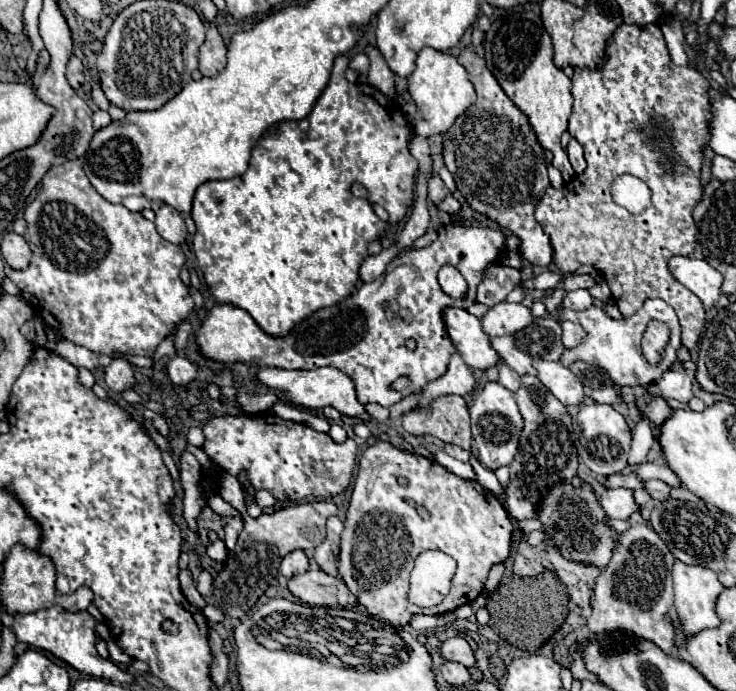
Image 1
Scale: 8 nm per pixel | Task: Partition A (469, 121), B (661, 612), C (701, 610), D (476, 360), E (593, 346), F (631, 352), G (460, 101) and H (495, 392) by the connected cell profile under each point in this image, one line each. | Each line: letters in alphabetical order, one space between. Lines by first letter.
A
B
C
D
E F
G
H

